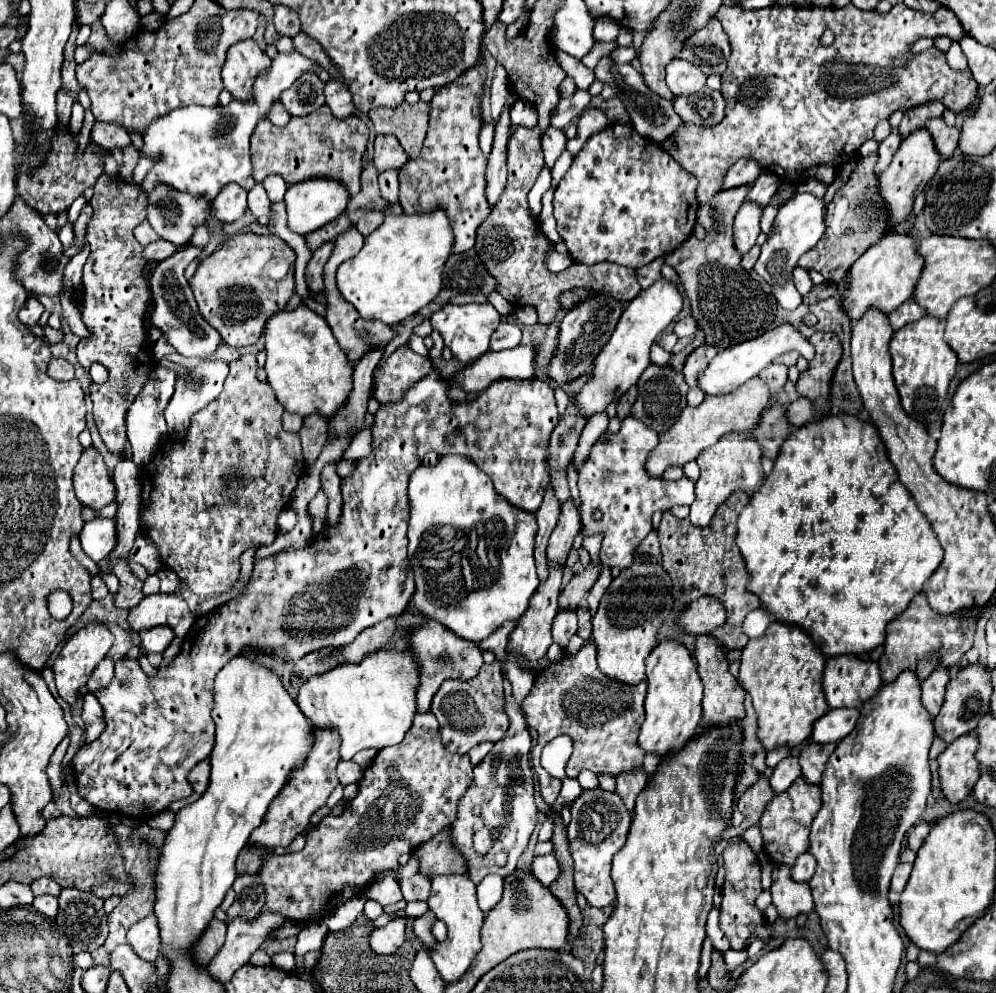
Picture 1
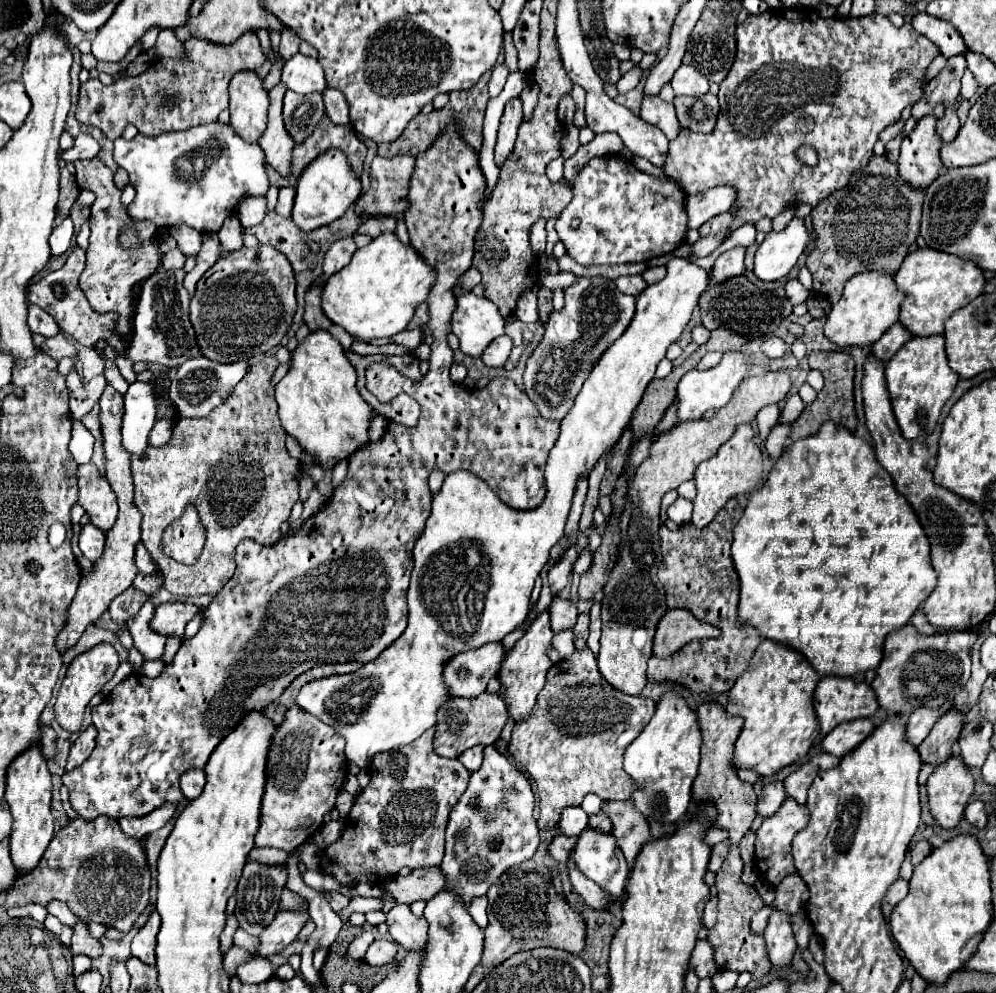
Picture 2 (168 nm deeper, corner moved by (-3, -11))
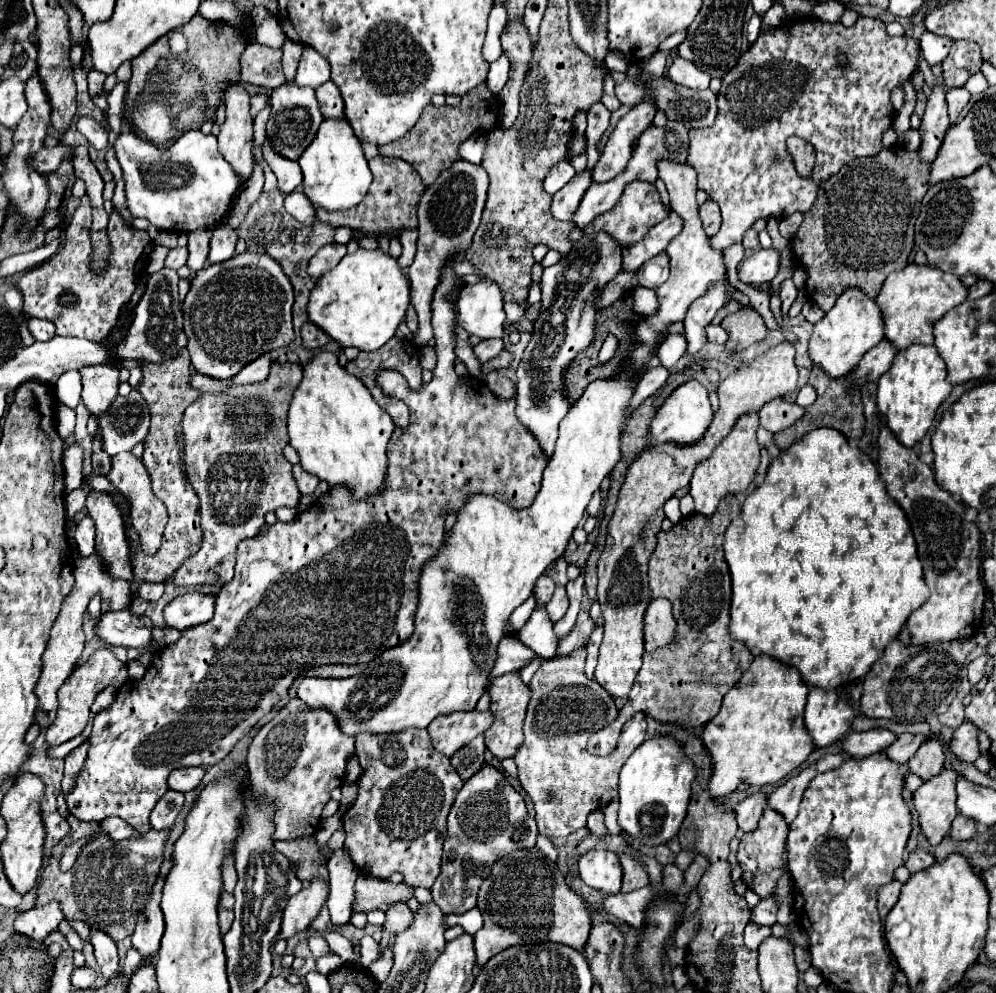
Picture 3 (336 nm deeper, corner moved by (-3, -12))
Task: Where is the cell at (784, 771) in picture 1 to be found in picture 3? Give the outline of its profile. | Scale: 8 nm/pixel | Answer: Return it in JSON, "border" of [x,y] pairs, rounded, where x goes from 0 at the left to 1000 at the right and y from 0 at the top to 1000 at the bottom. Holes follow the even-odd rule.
{"border":[[[756,800],[752,804],[748,804],[746,808],[742,808],[738,812],[738,824],[740,824],[740,832],[746,838],[756,838],[758,830],[762,828],[762,822],[766,820],[766,812],[768,812],[770,802],[768,800]]]}

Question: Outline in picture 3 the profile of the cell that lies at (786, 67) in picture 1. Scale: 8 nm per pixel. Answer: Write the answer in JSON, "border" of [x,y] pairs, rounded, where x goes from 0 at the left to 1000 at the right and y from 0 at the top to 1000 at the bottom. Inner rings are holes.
{"border":[[[800,18],[800,20],[792,20],[788,26],[784,28],[778,28],[778,30],[772,30],[772,32],[764,32],[760,42],[752,46],[752,50],[748,54],[744,54],[742,62],[738,68],[734,68],[726,79],[724,79],[724,91],[720,95],[720,119],[718,123],[712,127],[712,129],[700,129],[700,131],[694,131],[692,133],[692,161],[690,165],[696,167],[702,175],[702,189],[708,191],[714,201],[718,201],[724,209],[724,232],[714,240],[714,246],[716,250],[732,250],[734,246],[738,244],[744,244],[746,242],[746,236],[750,230],[754,230],[754,226],[762,220],[772,220],[772,218],[778,218],[778,220],[786,220],[786,218],[792,218],[796,213],[810,213],[810,209],[814,209],[814,205],[818,203],[818,193],[820,193],[820,187],[830,181],[832,177],[836,177],[838,173],[842,173],[842,169],[862,157],[879,157],[885,153],[885,135],[887,131],[893,129],[895,125],[895,119],[897,119],[897,107],[893,103],[893,95],[897,89],[905,87],[909,81],[915,79],[917,70],[923,66],[921,62],[923,58],[923,44],[917,40],[917,38],[911,38],[911,36],[893,36],[889,32],[889,24],[881,18],[862,18],[854,28],[848,28],[844,22],[840,24],[832,24],[832,22],[824,22],[820,18]],[[840,52],[848,52],[850,58],[852,58],[852,64],[850,68],[844,70],[844,66],[840,64],[838,60],[838,54]],[[792,137],[800,137],[808,143],[812,143],[816,149],[818,149],[818,173],[814,179],[804,179],[804,177],[798,177],[798,169],[796,169],[796,161],[788,149],[788,141]]]}

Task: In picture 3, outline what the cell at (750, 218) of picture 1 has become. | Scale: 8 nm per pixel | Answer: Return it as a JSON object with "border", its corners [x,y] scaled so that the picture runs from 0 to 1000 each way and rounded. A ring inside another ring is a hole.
{"border":[[[730,280],[722,282],[722,286],[718,286],[718,290],[710,294],[710,298],[702,300],[700,306],[692,310],[686,322],[686,338],[690,342],[688,356],[700,356],[708,348],[710,344],[708,330],[714,326],[718,314],[728,306],[728,302],[730,302]]]}

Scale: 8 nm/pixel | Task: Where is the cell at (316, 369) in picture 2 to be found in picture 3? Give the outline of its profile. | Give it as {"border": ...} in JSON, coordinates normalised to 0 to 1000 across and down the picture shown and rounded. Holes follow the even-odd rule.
{"border":[[[320,354],[304,371],[304,385],[292,403],[288,431],[292,449],[310,477],[330,489],[346,489],[354,495],[356,504],[364,504],[387,491],[387,453],[397,429],[393,419],[370,399],[364,385],[340,369],[336,356]]]}

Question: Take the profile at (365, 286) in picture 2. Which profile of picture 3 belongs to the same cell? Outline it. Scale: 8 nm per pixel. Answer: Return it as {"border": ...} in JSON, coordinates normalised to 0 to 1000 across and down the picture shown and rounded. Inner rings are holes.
{"border":[[[364,252],[348,256],[334,272],[326,274],[312,292],[308,318],[312,326],[324,332],[344,350],[356,348],[372,354],[381,352],[397,338],[401,324],[411,308],[409,278],[403,274],[397,260],[385,252]]]}

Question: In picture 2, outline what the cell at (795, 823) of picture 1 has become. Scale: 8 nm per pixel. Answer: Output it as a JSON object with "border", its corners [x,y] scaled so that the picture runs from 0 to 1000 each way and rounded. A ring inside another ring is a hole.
{"border":[[[790,803],[786,807],[786,811],[782,813],[782,817],[774,823],[770,823],[766,827],[766,831],[760,835],[760,847],[758,847],[758,873],[760,877],[764,875],[764,879],[768,881],[768,885],[774,891],[782,891],[786,887],[786,883],[798,879],[798,867],[794,861],[794,849],[798,845],[798,841],[810,831],[810,827],[814,825],[814,819],[810,815],[810,811],[802,811],[798,805]]]}

